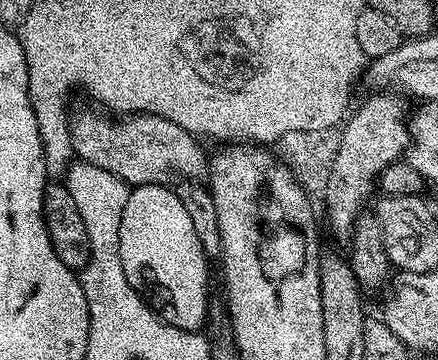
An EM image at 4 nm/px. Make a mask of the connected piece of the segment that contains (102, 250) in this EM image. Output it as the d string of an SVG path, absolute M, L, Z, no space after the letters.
M77 161L73 164L70 164L69 168L66 170L65 173L65 184L68 187L68 191L71 193L71 197L75 200L75 207L79 210L79 215L83 218L83 225L87 229L88 239L89 239L89 263L84 266L79 273L79 280L80 281L126 281L125 285L128 285L127 277L123 273L123 263L122 263L122 256L119 255L119 227L122 225L122 215L123 215L123 208L126 207L127 199L130 195L130 188L128 187L125 182L121 181L117 176L111 175L110 172L104 171L103 168L95 167L93 164L89 162L82 162Z

